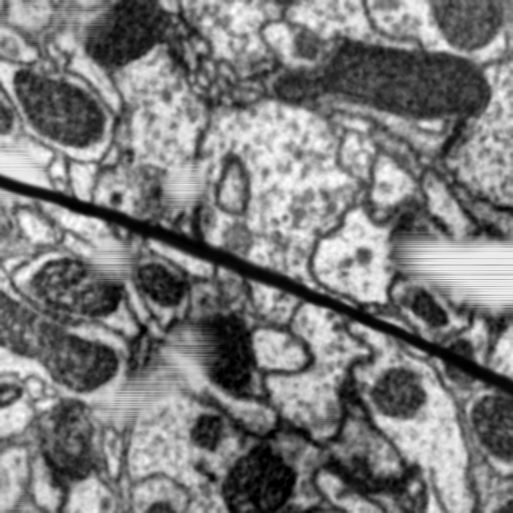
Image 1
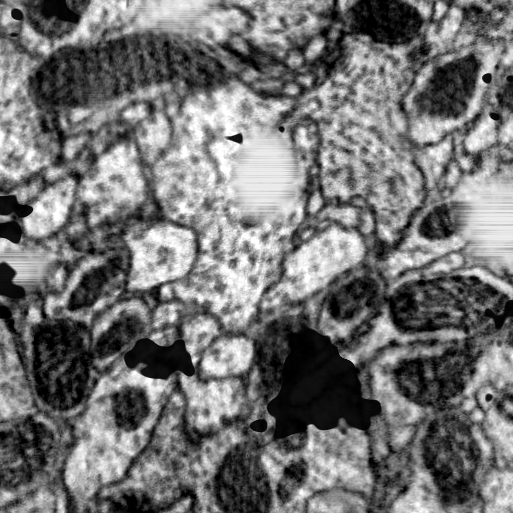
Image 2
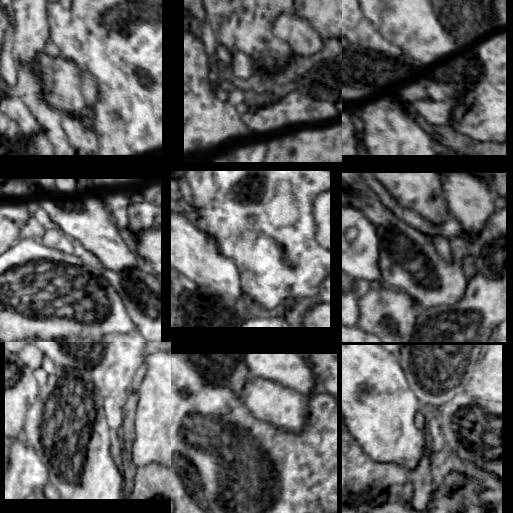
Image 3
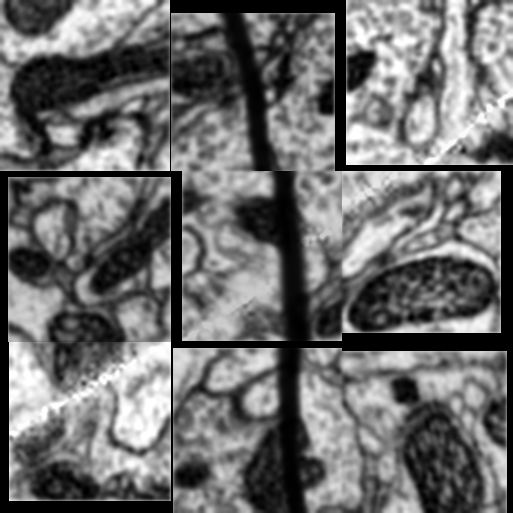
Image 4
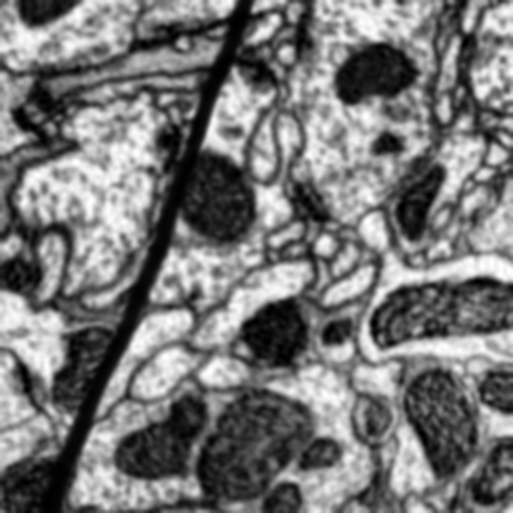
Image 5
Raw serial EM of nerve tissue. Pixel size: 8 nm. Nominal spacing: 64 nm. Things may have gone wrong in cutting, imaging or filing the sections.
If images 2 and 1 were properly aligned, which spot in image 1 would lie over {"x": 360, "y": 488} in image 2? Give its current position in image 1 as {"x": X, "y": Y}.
{"x": 138, "y": 475}

